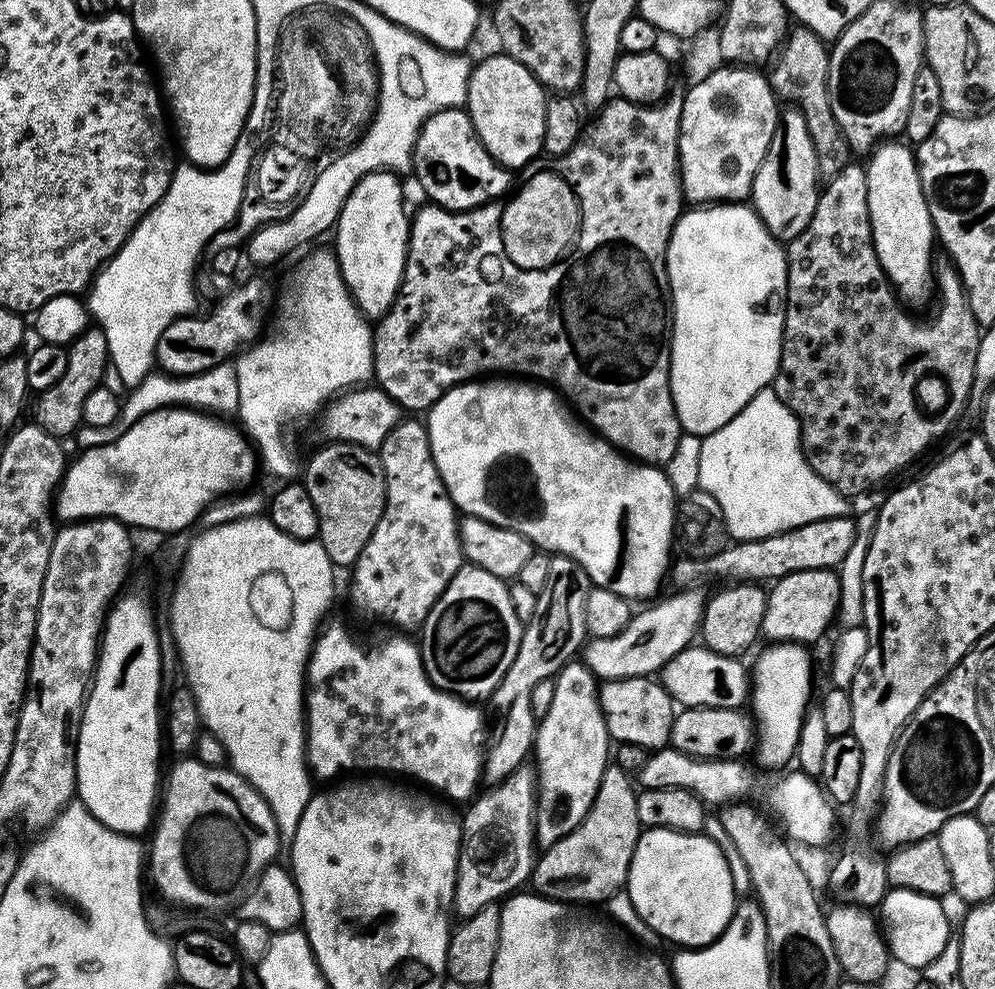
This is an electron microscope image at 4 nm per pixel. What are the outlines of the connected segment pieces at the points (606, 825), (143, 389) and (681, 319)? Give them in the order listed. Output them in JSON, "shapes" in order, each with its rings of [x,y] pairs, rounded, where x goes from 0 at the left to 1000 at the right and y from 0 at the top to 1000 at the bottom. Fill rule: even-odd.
{"shapes":[[[[613,772],[607,778],[605,791],[590,827],[573,843],[541,867],[533,887],[540,905],[564,912],[609,912],[630,893],[637,855],[645,840],[640,823],[640,800],[627,778]]],[[[226,366],[209,375],[193,380],[170,380],[169,377],[153,375],[124,403],[121,414],[120,430],[126,434],[139,423],[155,415],[167,412],[192,412],[219,421],[231,421],[239,415],[239,385],[234,367]]],[[[721,204],[715,208],[695,208],[679,223],[671,246],[671,291],[673,292],[673,331],[675,334],[675,405],[683,424],[684,434],[698,443],[712,441],[730,431],[766,393],[773,391],[780,382],[784,369],[786,338],[788,337],[788,304],[792,298],[792,260],[790,251],[779,243],[762,220],[759,210],[748,204]]]]}

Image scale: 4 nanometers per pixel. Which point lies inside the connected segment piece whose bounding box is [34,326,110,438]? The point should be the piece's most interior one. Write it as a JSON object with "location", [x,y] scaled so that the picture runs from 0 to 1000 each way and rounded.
{"location":[58,414]}

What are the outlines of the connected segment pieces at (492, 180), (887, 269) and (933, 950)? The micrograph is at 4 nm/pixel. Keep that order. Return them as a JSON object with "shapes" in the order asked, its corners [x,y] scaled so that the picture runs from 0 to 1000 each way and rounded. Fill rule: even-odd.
{"shapes":[[[[462,107],[445,109],[428,119],[414,149],[413,173],[418,174],[418,182],[430,202],[454,214],[467,214],[504,201],[514,191],[514,173],[504,170],[484,148],[474,121]]],[[[896,140],[885,145],[870,162],[876,244],[882,265],[902,300],[910,308],[929,307],[939,299],[937,221],[931,200],[927,196],[927,184],[923,180],[921,155],[912,145],[909,147],[905,144],[904,141]]],[[[896,898],[889,904],[886,934],[890,939],[890,953],[895,969],[929,981],[935,973],[939,973],[939,969],[943,969],[943,965],[947,965],[951,952],[955,949],[955,942],[953,926],[945,914],[948,913],[942,907],[923,904],[910,898]]]]}

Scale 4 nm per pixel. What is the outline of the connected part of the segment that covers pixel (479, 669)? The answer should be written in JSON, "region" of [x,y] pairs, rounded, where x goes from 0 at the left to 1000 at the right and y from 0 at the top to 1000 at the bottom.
{"region":[[[466,568],[456,584],[452,584],[448,597],[436,609],[420,636],[422,664],[436,694],[454,704],[461,704],[463,708],[482,710],[485,704],[493,705],[497,701],[501,690],[505,690],[509,677],[513,677],[513,669],[517,669],[517,661],[521,661],[526,640],[527,631],[521,621],[517,621],[517,609],[513,609],[511,590],[490,576]]]}

